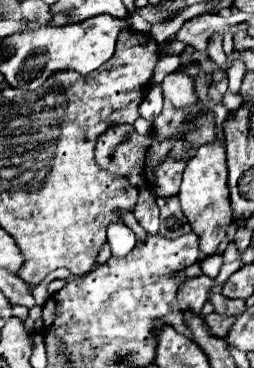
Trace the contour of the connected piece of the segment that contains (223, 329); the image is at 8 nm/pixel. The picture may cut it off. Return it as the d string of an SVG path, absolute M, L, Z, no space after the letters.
M211 313L205 317L211 333L217 337L225 337L227 331L231 329L231 325L235 323L235 319L237 319L235 315L219 315L219 313Z

